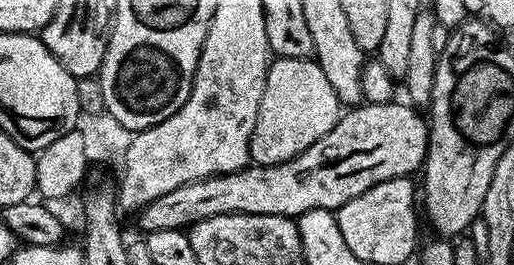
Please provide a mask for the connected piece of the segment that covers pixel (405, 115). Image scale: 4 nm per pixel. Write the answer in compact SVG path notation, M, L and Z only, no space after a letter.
M394 99L387 103L370 105L362 103L349 107L341 114L341 118L307 151L295 155L295 159L284 161L278 165L254 165L235 171L221 173L218 177L204 177L191 183L183 183L183 187L175 187L175 191L167 191L167 195L159 195L159 199L151 199L136 214L137 225L142 234L151 231L171 231L172 229L188 230L189 226L203 219L211 219L215 215L228 213L250 213L251 215L279 215L280 217L298 218L307 211L316 209L340 209L343 203L355 199L355 195L363 195L371 187L396 177L409 177L420 170L429 154L429 126L426 118L421 118L412 104L400 105Z

